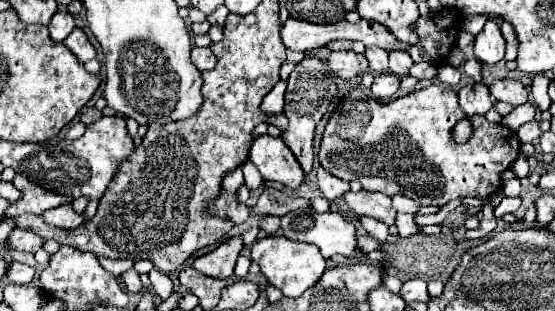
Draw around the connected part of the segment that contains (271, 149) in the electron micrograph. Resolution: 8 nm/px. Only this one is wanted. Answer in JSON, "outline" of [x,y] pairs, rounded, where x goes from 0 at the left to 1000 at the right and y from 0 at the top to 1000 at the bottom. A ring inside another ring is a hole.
{"outline":[[[463,437],[456,450],[449,514],[459,527],[459,540],[470,553],[477,579],[506,585],[514,605],[539,605],[550,559],[542,553],[542,534],[535,527],[535,508],[521,482],[517,463],[510,463],[510,444],[499,437]]]}

